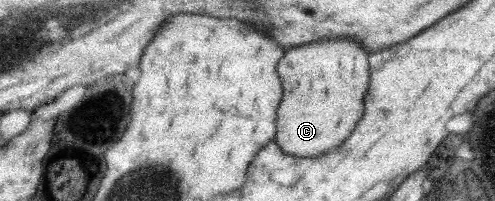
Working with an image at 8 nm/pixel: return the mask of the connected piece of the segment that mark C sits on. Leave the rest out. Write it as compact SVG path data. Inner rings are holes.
M323 38L284 51L276 65L282 98L274 120L274 141L283 153L315 158L347 140L364 112L363 95L369 85L367 55L359 42L349 38Z

